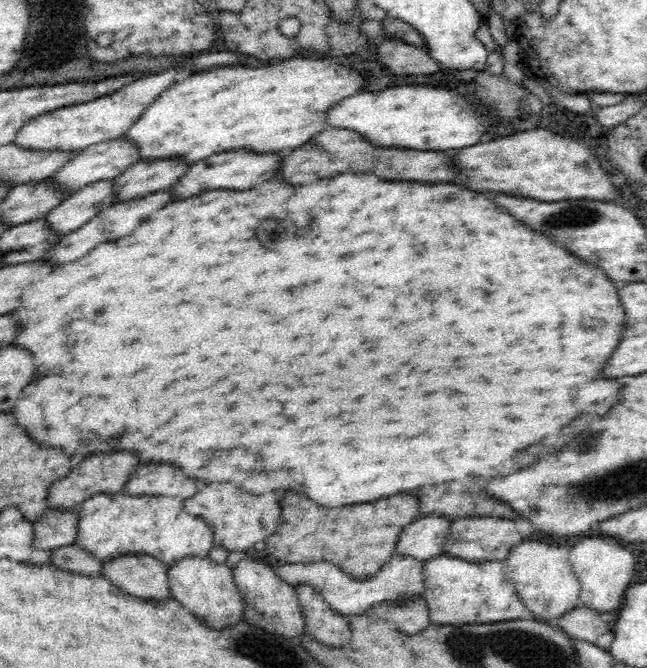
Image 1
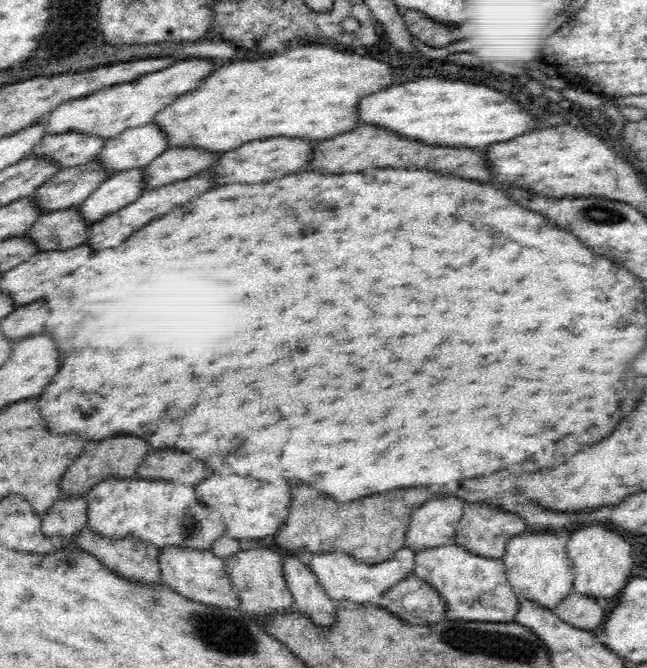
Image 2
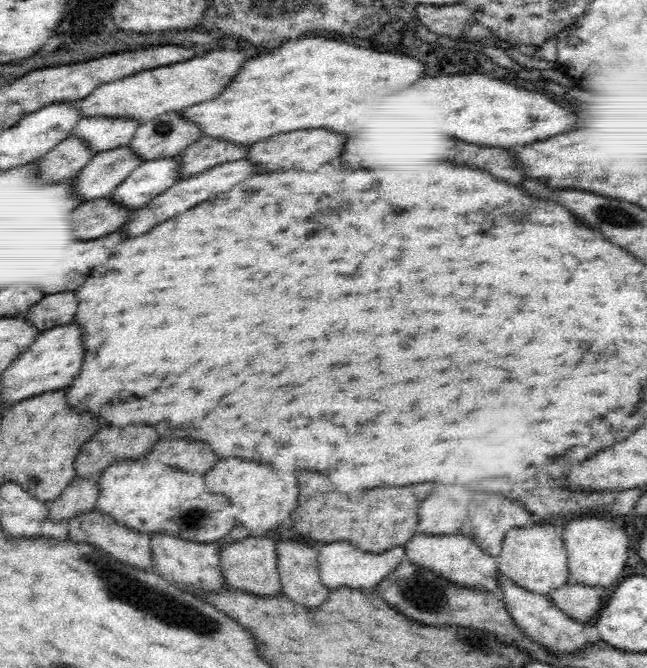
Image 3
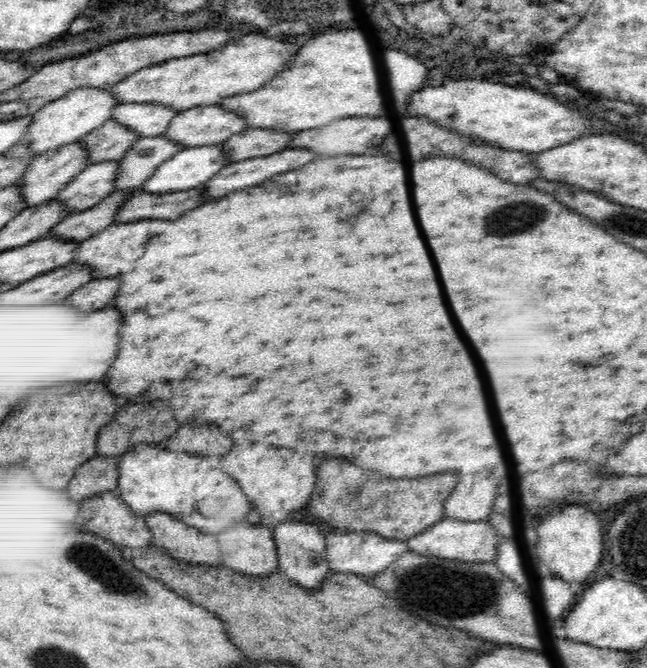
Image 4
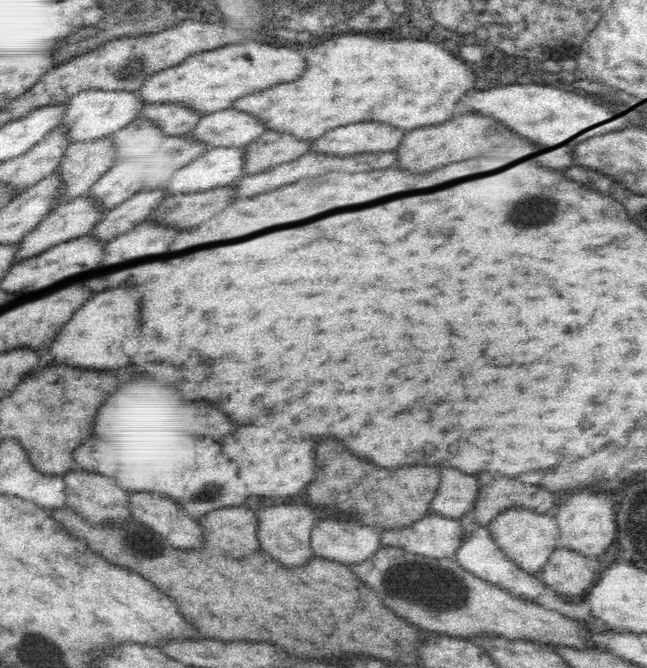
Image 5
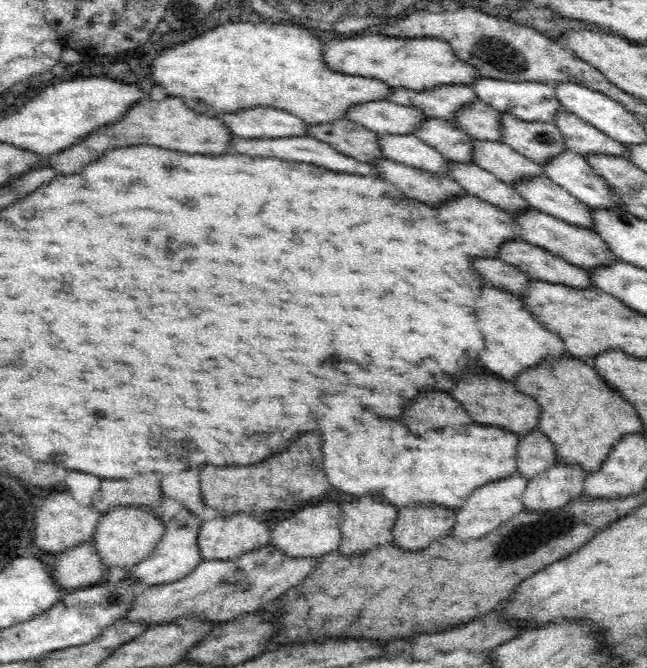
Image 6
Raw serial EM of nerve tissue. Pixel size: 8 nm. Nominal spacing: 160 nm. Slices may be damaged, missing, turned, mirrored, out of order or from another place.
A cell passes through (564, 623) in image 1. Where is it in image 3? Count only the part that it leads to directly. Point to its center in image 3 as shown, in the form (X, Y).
(581, 602)

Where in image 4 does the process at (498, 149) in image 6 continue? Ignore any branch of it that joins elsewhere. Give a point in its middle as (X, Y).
(96, 182)

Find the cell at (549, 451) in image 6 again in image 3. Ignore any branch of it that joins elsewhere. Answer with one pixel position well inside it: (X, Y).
(82, 495)

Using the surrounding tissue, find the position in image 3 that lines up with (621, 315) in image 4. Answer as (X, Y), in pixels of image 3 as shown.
(631, 312)

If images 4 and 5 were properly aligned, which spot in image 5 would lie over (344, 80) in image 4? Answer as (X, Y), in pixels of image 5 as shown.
(326, 93)

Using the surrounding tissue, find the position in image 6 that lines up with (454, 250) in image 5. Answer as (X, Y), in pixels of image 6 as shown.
(188, 260)

